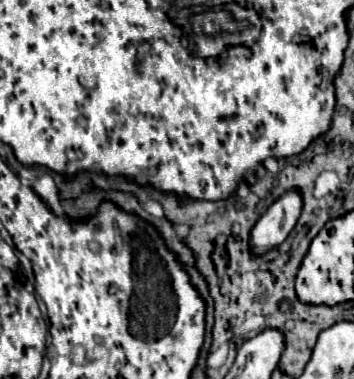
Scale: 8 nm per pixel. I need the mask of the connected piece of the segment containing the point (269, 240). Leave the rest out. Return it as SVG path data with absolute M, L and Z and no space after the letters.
M296 188L276 198L274 204L264 212L264 216L258 220L258 224L252 230L252 238L250 238L252 252L262 254L282 244L290 234L290 230L294 228L296 220L300 218L302 206L304 202Z

